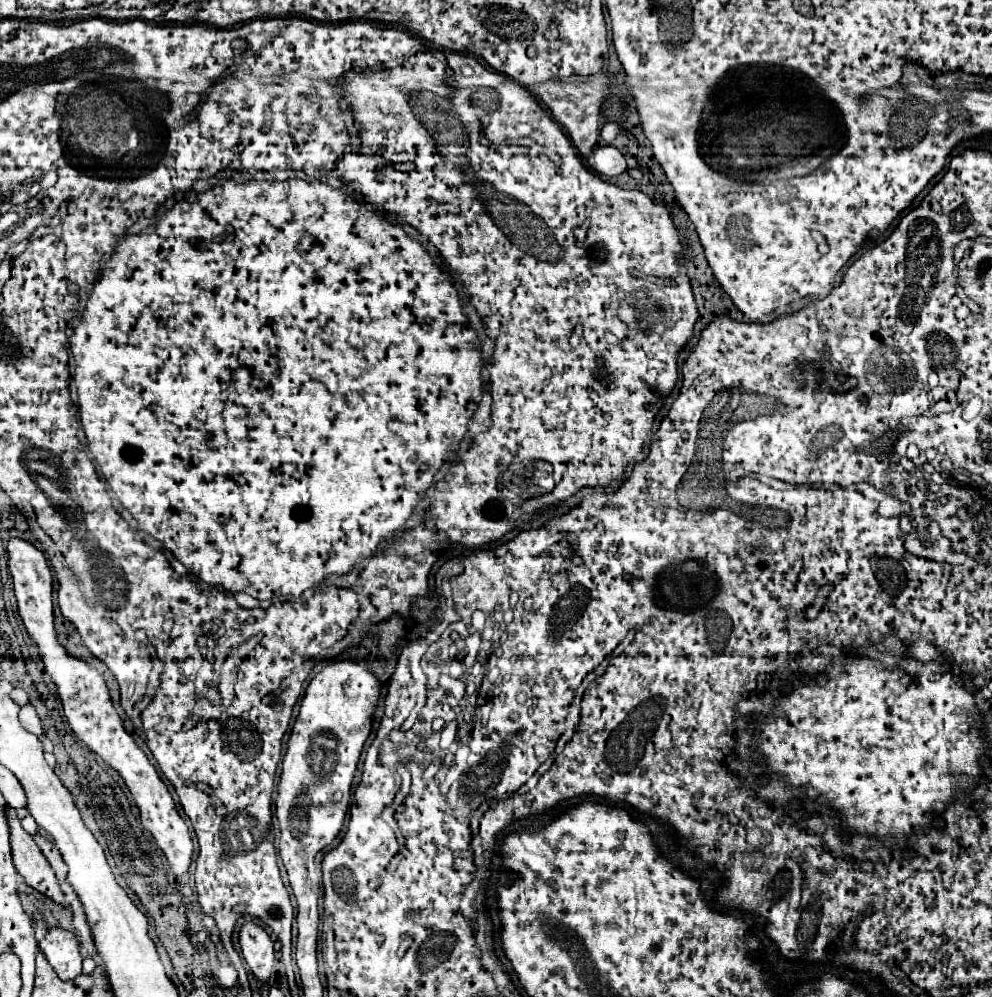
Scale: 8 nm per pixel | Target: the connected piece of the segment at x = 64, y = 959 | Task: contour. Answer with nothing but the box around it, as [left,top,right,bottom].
[38,928,82,980]

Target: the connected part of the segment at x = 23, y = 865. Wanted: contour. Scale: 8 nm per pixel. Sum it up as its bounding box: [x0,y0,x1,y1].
[8,808,66,906]

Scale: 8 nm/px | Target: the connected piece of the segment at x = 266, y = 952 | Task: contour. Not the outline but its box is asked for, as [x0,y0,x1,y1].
[240,922,274,980]

